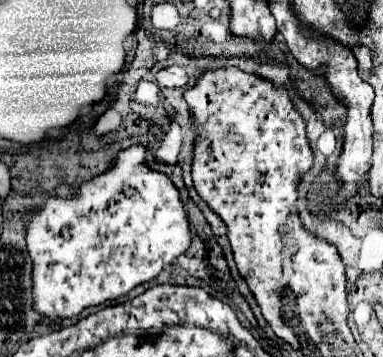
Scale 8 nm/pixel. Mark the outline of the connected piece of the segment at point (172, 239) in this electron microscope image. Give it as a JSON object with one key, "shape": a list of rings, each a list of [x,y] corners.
{"shape":[[[131,146],[123,152],[119,152],[119,156],[115,160],[115,166],[109,172],[81,184],[81,188],[75,196],[71,196],[71,198],[57,198],[57,196],[53,198],[53,196],[49,196],[49,198],[45,198],[45,202],[39,210],[31,210],[29,214],[25,214],[25,220],[27,220],[27,250],[29,250],[29,256],[33,258],[33,302],[35,302],[35,310],[41,316],[47,316],[47,318],[77,316],[81,310],[85,310],[89,306],[99,306],[107,300],[117,300],[117,298],[129,294],[137,284],[143,284],[151,278],[155,278],[165,266],[173,264],[177,260],[177,256],[183,254],[189,248],[189,244],[191,244],[189,222],[187,222],[183,202],[179,198],[179,190],[173,186],[173,182],[167,178],[167,174],[149,170],[143,164],[143,158],[145,158],[145,148],[143,146]]]}

